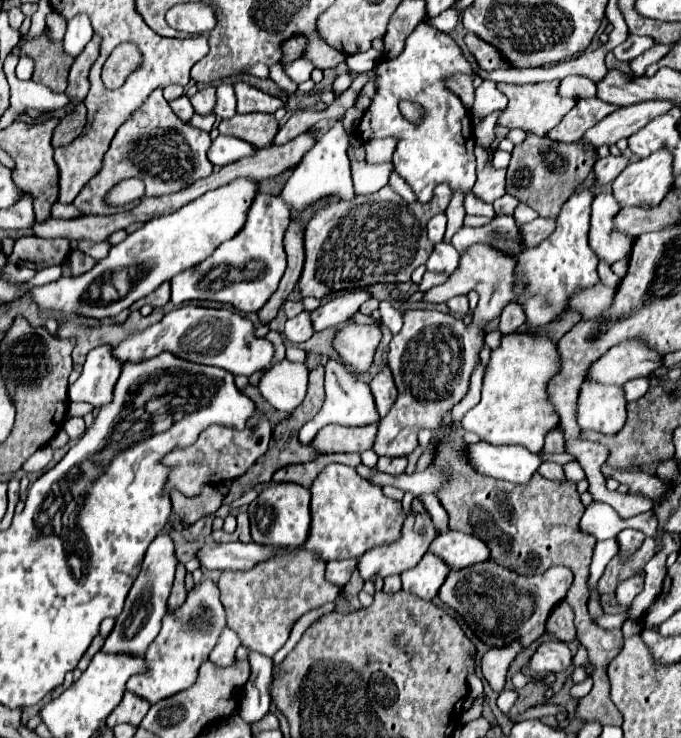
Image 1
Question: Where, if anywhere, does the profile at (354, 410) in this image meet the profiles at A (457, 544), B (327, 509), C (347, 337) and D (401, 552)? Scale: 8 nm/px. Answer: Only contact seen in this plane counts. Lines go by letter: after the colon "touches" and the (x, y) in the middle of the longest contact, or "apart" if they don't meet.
A: apart
B: apart
C: touches (348, 366)
D: apart

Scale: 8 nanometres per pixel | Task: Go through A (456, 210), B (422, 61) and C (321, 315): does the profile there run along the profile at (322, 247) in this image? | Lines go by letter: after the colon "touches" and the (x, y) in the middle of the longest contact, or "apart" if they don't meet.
A: touches (449, 202)
B: touches (433, 192)
C: touches (353, 288)

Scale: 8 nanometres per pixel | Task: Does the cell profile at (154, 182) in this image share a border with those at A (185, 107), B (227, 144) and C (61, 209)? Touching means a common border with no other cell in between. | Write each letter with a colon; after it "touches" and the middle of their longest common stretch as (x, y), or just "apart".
A: touches (177, 115)
B: touches (207, 156)
C: touches (76, 208)

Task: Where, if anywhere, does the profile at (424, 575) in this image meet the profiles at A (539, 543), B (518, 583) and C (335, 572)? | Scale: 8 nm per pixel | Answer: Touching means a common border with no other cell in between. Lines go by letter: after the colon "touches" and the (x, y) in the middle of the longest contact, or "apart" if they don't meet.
A: apart
B: touches (443, 583)
C: apart

